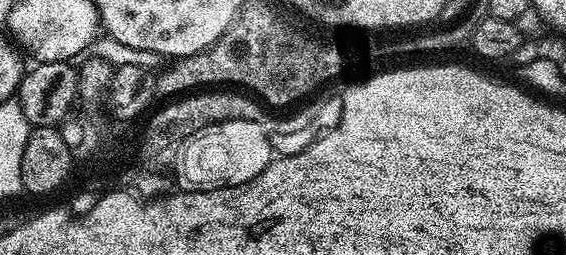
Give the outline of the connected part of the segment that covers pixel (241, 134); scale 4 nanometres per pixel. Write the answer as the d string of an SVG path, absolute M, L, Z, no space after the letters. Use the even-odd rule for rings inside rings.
M228 120L208 126L183 141L178 152L177 188L183 192L225 189L250 182L274 159L267 128L252 121Z

